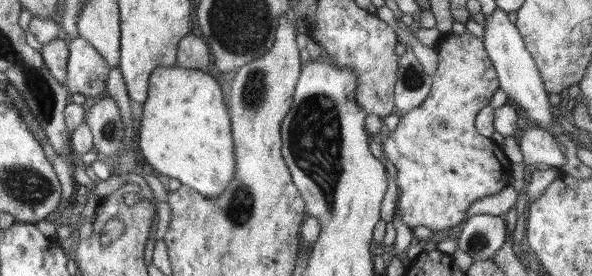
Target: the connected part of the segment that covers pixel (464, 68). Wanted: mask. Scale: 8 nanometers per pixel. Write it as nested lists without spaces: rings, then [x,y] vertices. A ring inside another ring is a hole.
[[[470,32],[463,34],[448,33],[447,35],[443,34],[442,38],[433,45],[433,48],[438,52],[438,66],[437,71],[432,76],[433,83],[428,96],[418,108],[410,110],[408,113],[401,114],[398,127],[391,131],[391,134],[384,142],[381,142],[381,145],[385,152],[385,160],[390,160],[397,170],[396,184],[399,193],[398,210],[400,210],[402,222],[412,228],[415,226],[426,226],[426,228],[430,228],[432,231],[437,231],[450,229],[459,224],[462,220],[465,220],[468,207],[479,198],[498,194],[503,188],[508,187],[510,185],[508,180],[510,180],[510,176],[512,175],[512,162],[510,162],[504,154],[501,145],[498,145],[491,138],[478,134],[478,131],[476,131],[475,128],[476,116],[485,108],[485,106],[489,105],[490,100],[492,100],[492,95],[500,88],[497,72],[495,71],[490,58],[487,56],[485,47],[483,46],[483,40],[473,36]]]

